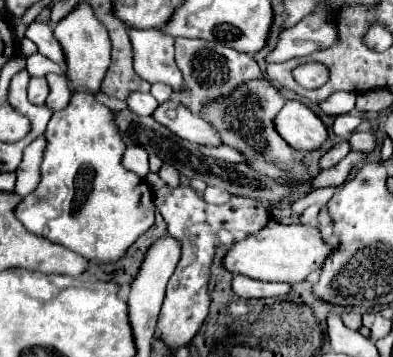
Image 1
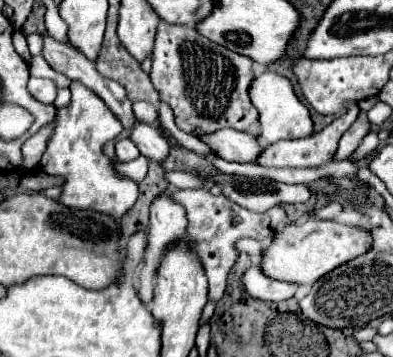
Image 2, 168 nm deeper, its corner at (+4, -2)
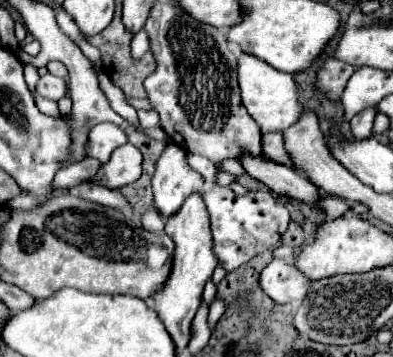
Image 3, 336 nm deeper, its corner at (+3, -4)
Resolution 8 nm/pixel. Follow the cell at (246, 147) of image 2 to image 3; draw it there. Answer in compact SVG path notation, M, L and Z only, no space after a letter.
M242 155L240 163L250 177L264 183L278 195L296 197L306 203L316 203L318 199L318 187L282 163L276 163L264 155Z

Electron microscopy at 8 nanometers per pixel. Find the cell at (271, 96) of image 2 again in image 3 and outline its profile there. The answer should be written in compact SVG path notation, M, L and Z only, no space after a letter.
M240 55L238 59L238 81L242 91L242 103L248 109L248 113L258 121L262 133L272 131L286 131L294 123L298 123L302 105L298 103L298 89L290 73L282 73L268 63L256 59L254 55Z

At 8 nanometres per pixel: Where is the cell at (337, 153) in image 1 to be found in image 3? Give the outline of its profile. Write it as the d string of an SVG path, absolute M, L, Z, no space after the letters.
M368 107L368 109L364 109L360 115L356 115L356 117L350 121L352 137L354 137L354 139L368 139L368 137L372 135L374 117L376 117L374 107Z

